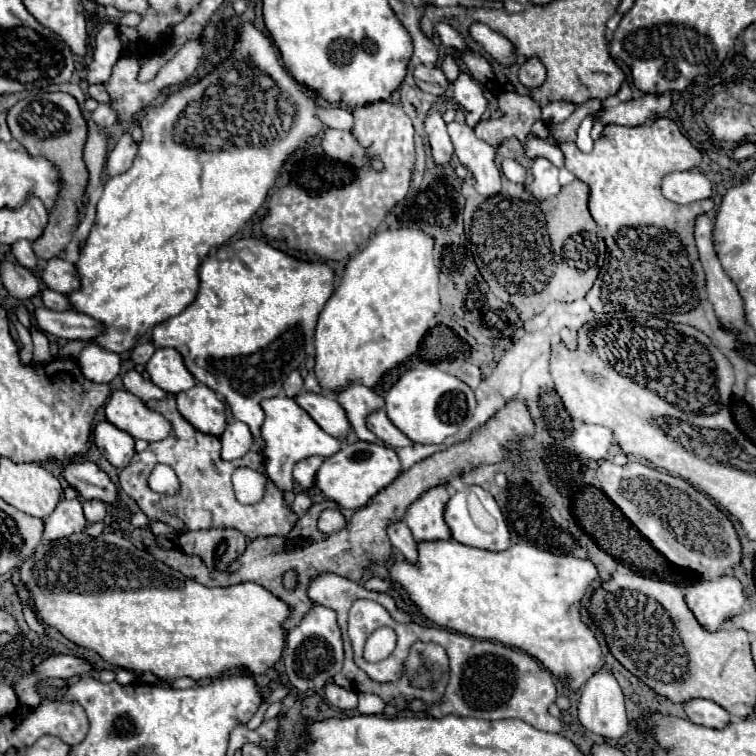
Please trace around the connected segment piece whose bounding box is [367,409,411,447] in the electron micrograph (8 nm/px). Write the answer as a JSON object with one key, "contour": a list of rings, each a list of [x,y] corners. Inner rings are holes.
{"contour":[[[377,409],[367,417],[367,429],[373,431],[383,443],[387,443],[391,447],[407,447],[407,445],[411,445],[411,441],[389,421],[389,417],[385,415],[383,409]]]}

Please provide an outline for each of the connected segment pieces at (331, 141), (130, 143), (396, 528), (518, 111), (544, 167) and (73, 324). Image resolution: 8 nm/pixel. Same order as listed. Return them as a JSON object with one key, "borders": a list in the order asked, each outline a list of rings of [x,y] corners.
{"borders":[[[[327,127],[321,135],[321,147],[333,159],[353,163],[353,165],[365,163],[365,149],[353,139],[349,131]]],[[[123,133],[121,139],[117,141],[117,145],[113,147],[113,151],[109,153],[109,159],[105,163],[105,173],[109,177],[121,175],[123,171],[127,171],[133,163],[137,155],[137,143],[133,141],[133,137],[129,133]]],[[[397,521],[387,527],[387,535],[391,539],[391,545],[403,553],[403,557],[411,563],[417,561],[417,545],[411,535],[411,529],[405,525],[405,521]]],[[[501,93],[499,109],[503,111],[501,119],[481,121],[475,127],[477,137],[487,141],[489,145],[499,145],[509,137],[525,141],[531,131],[531,125],[541,117],[539,103],[535,103],[529,95],[519,95],[519,93]]],[[[543,157],[535,159],[531,173],[533,173],[533,181],[525,185],[525,191],[531,193],[537,201],[545,201],[561,191],[561,185],[557,181],[557,167],[551,161]]],[[[39,307],[33,311],[33,317],[39,331],[57,339],[91,339],[103,331],[101,323],[75,311],[51,311],[47,307]]]]}

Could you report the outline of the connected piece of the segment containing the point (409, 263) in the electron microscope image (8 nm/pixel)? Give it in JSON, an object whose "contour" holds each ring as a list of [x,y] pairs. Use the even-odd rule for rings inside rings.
{"contour":[[[401,227],[373,235],[369,243],[347,261],[337,289],[319,315],[315,331],[315,373],[321,387],[327,391],[339,391],[349,383],[373,387],[383,373],[415,355],[441,307],[437,275],[439,269],[433,259],[433,239],[425,231]]]}

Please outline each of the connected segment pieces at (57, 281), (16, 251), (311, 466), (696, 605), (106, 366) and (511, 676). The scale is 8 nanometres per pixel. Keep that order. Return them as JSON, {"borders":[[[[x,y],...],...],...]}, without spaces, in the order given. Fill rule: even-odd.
{"borders":[[[[53,257],[47,261],[45,269],[41,269],[41,279],[49,289],[63,293],[63,295],[79,289],[79,275],[73,263],[61,257]]],[[[19,239],[19,243],[11,245],[11,253],[17,257],[17,261],[27,269],[37,269],[37,257],[31,249],[31,241]]],[[[309,457],[309,459],[303,459],[303,461],[295,463],[295,467],[293,467],[293,477],[295,477],[295,481],[297,481],[303,489],[313,487],[315,473],[317,473],[317,469],[319,469],[319,465],[321,465],[323,461],[325,461],[323,457]]],[[[733,575],[703,579],[685,589],[685,603],[707,631],[721,629],[729,617],[743,609],[745,593]]],[[[89,345],[81,351],[77,363],[83,375],[93,383],[111,383],[119,373],[121,359],[117,353],[105,351],[97,345]]],[[[357,599],[349,611],[349,639],[353,645],[353,659],[359,669],[363,669],[373,681],[391,683],[403,675],[403,663],[409,655],[409,649],[417,641],[433,641],[439,643],[449,655],[449,683],[445,687],[445,695],[439,703],[425,703],[421,699],[413,699],[409,703],[409,711],[413,713],[429,713],[431,717],[439,719],[445,715],[459,715],[459,717],[477,717],[487,721],[497,719],[521,719],[541,731],[561,733],[561,721],[549,715],[549,705],[557,697],[557,689],[553,683],[553,675],[541,667],[541,663],[527,655],[521,649],[507,647],[497,641],[477,641],[475,637],[467,637],[449,629],[441,627],[421,627],[419,623],[397,623],[391,619],[385,607],[369,599]],[[391,627],[397,633],[397,647],[393,655],[379,663],[369,663],[363,659],[363,645],[367,637],[379,629]]]]}

